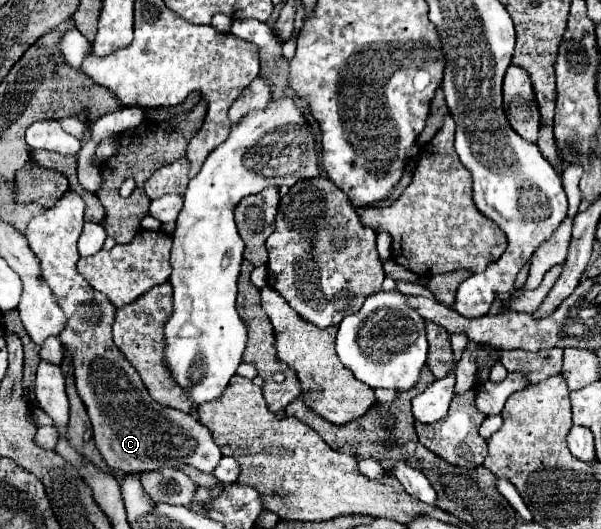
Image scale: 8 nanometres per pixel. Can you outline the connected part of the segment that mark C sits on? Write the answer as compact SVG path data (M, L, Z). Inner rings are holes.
M67 191L53 209L29 221L27 241L41 261L41 275L53 289L59 307L67 317L67 327L59 339L69 347L75 365L75 385L93 423L93 437L107 465L119 473L137 475L161 467L193 465L203 473L213 473L221 459L211 431L195 415L159 405L145 389L137 369L123 357L111 337L115 307L89 287L77 271L77 239L83 229L85 203L75 191Z

